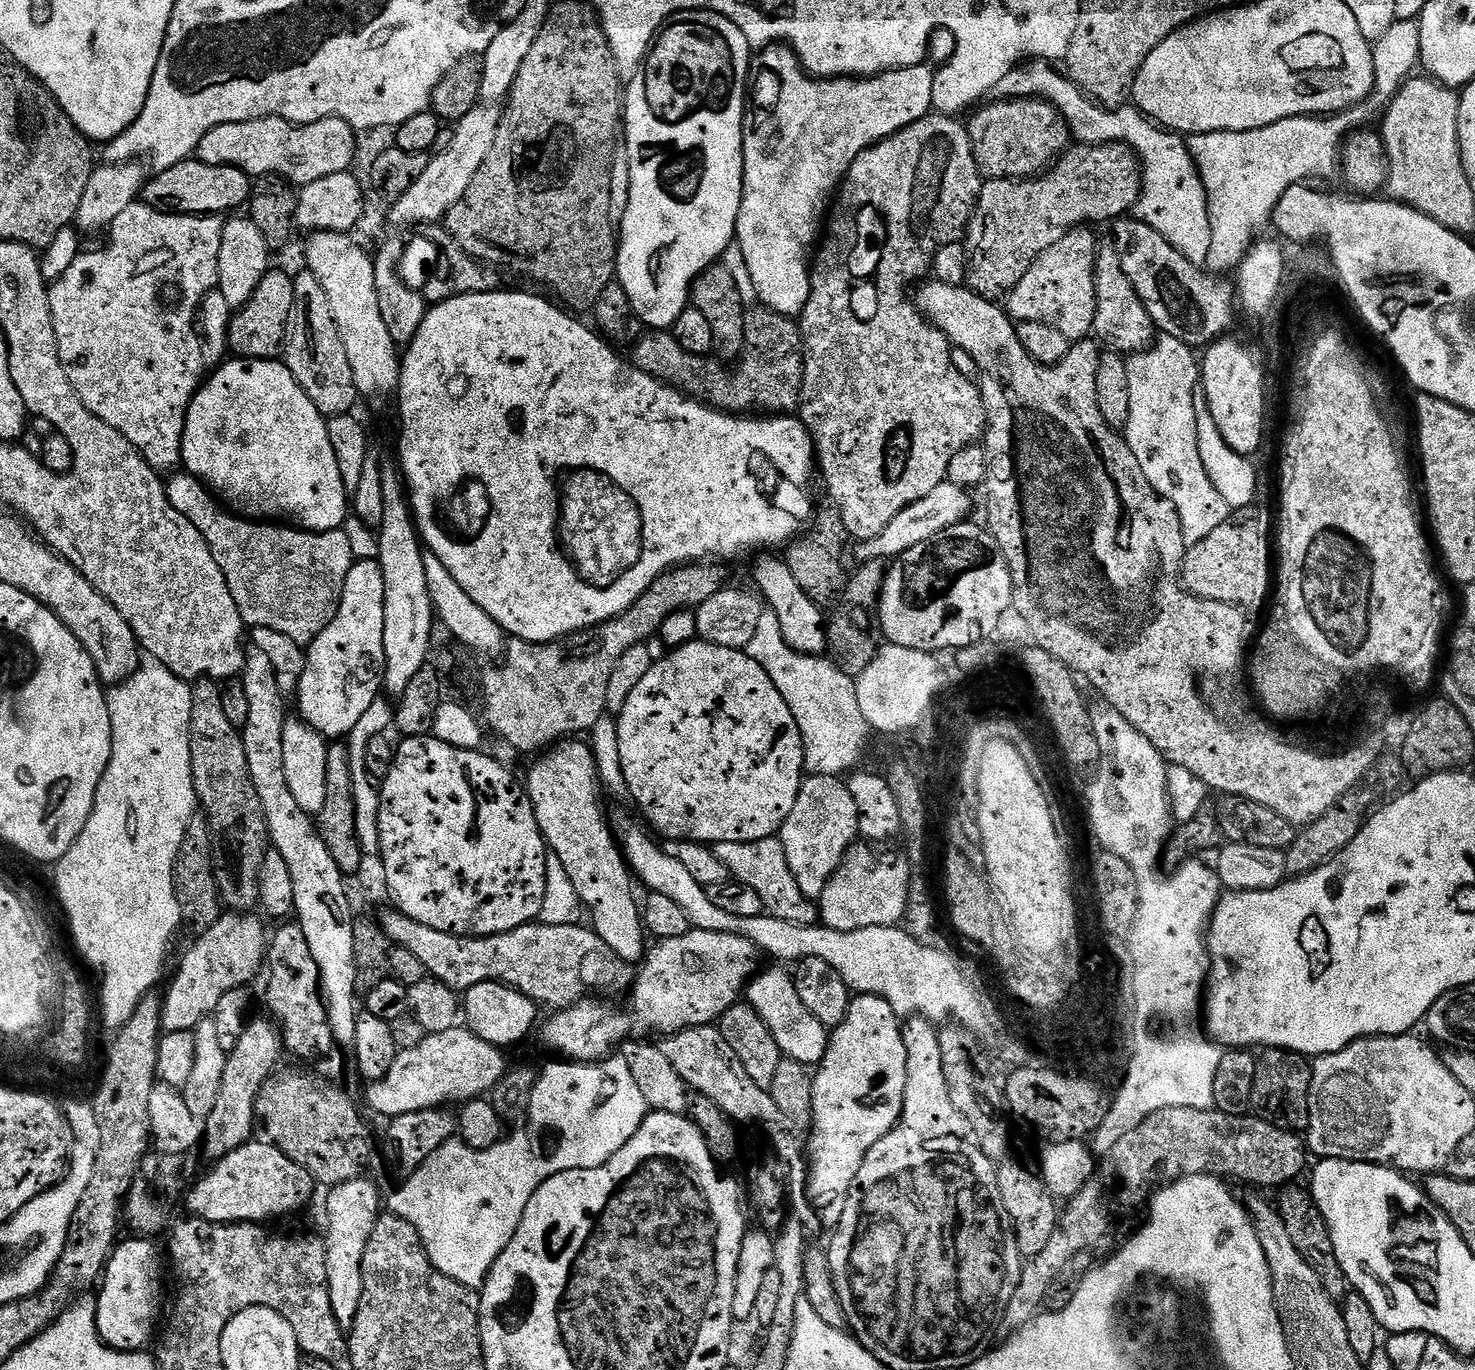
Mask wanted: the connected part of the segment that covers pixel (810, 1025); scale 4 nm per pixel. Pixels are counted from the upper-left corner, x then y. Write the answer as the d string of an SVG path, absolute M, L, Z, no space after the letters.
M761 971L747 985L747 1003L760 1015L762 1022L766 1022L770 1034L774 1034L774 1042L778 1042L787 1059L796 1060L805 1066L819 1065L828 1053L829 1029L824 1028L822 1022L818 1022L818 1018L814 1018L814 1014L806 1010L806 1006L802 1006L802 998L798 998L796 981L789 973L787 976L784 972L763 972Z

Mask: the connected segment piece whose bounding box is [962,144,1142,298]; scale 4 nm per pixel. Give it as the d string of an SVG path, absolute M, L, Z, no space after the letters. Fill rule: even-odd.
M1081 144L1068 151L1039 178L1031 180L983 181L981 196L976 200L976 211L968 223L962 241L966 261L966 284L979 296L1000 298L1012 291L1016 283L1030 270L1030 266L1054 242L1062 242L1074 228L1097 226L1127 217L1140 200L1142 169L1131 148L1122 144Z

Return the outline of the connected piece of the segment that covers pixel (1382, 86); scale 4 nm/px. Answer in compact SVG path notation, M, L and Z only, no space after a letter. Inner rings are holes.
M1397 20L1373 47L1375 82L1367 100L1347 112L1312 118L1308 124L1308 144L1296 144L1296 120L1283 120L1253 132L1211 132L1187 137L1188 152L1206 190L1210 214L1210 254L1206 268L1212 274L1235 273L1244 256L1264 227L1269 227L1276 203L1295 184L1328 180L1341 171L1340 158L1345 139L1379 117L1404 87L1410 73L1419 65L1421 34L1419 23Z

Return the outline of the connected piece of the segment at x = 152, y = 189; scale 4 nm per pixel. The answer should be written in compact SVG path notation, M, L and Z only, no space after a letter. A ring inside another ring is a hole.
M189 158L172 168L159 171L156 177L149 179L142 189L143 203L151 208L157 208L159 212L175 212L181 216L220 216L224 212L232 212L235 208L243 209L247 205L252 194L253 181L248 173L240 168L230 166L210 166L200 163L199 159Z

